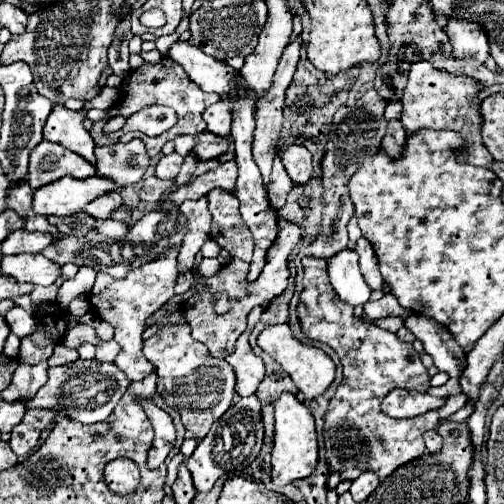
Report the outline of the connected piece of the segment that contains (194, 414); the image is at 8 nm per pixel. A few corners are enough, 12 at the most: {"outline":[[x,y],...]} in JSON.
{"outline":[[166,325],[144,341],[158,393],[196,437],[230,407],[232,365]]}

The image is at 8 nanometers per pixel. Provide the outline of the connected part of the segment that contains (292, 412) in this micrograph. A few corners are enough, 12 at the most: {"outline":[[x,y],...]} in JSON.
{"outline":[[292,393],[274,409],[272,483],[314,473],[318,439],[310,409]]}

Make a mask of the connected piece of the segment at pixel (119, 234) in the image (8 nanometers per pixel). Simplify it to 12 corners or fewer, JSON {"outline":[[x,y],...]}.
{"outline":[[96,221],[94,229],[110,239],[124,239],[126,225]]}

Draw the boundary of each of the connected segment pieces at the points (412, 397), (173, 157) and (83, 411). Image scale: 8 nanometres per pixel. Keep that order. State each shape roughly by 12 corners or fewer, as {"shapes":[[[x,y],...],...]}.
{"shapes":[[[392,389],[382,399],[390,417],[414,417],[444,405],[430,393]],[[176,151],[156,165],[156,177],[174,179],[182,165]],[[114,363],[50,367],[26,409],[98,423],[130,379]]]}

